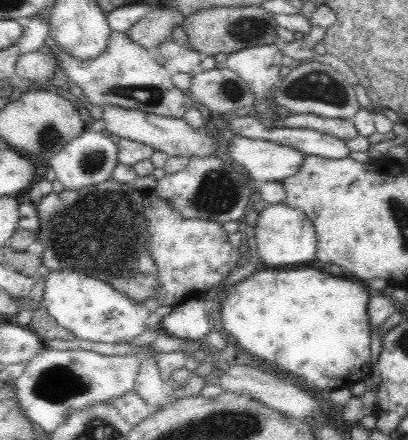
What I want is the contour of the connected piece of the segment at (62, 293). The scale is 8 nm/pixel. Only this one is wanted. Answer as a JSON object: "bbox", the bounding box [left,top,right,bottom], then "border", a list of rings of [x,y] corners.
{"bbox":[43,270,151,345],"border":[[[60,270],[49,273],[45,280],[43,307],[55,325],[67,329],[75,338],[96,343],[132,345],[145,331],[151,310],[133,304],[107,283],[77,271]]]}

